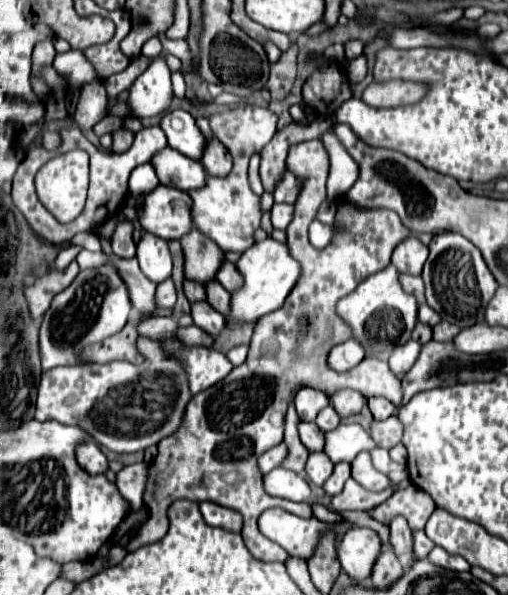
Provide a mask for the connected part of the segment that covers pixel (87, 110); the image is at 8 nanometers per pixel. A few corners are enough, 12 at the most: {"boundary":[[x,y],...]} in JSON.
{"boundary":[[101,81],[84,84],[76,122],[92,128],[106,116],[106,88]]}

